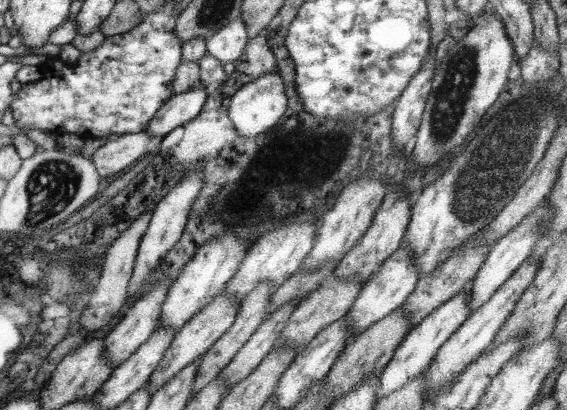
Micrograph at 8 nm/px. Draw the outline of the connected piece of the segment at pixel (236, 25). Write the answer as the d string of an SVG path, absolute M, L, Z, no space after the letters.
M237 18L206 39L207 52L223 64L233 63L244 52L248 39L244 21Z

